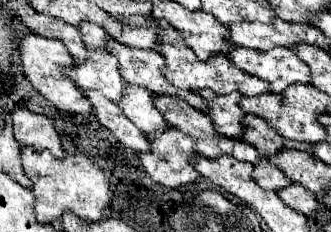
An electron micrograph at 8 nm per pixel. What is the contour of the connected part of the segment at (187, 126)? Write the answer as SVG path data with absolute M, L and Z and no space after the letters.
M157 96L157 108L161 108L163 116L169 120L169 124L173 124L175 128L179 128L181 132L185 132L187 136L191 136L195 140L195 148L201 156L207 156L207 158L219 158L223 154L231 154L235 156L237 160L245 160L245 162L253 162L257 164L259 162L259 152L243 142L243 140L237 140L237 138L227 138L227 136L221 136L213 124L213 120L209 120L207 114L195 110L193 106L189 106L185 100L181 98L169 98L169 96Z

